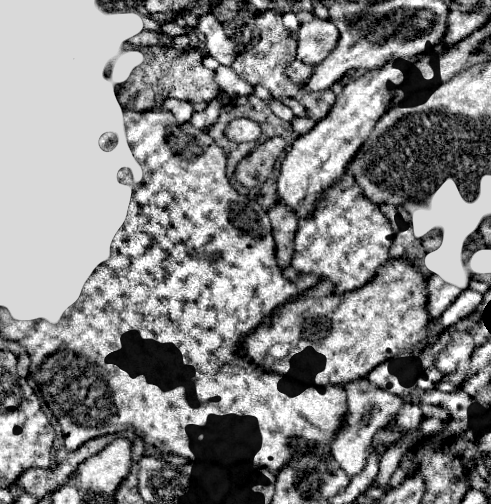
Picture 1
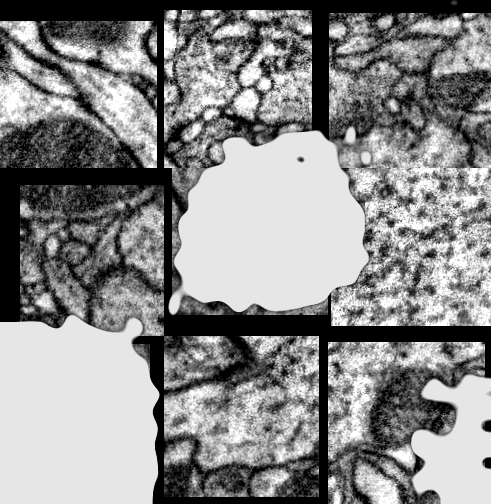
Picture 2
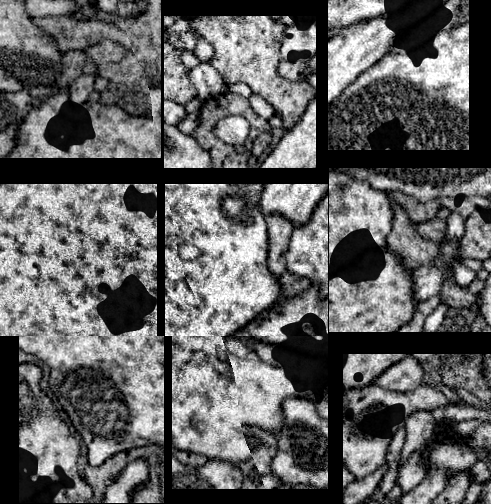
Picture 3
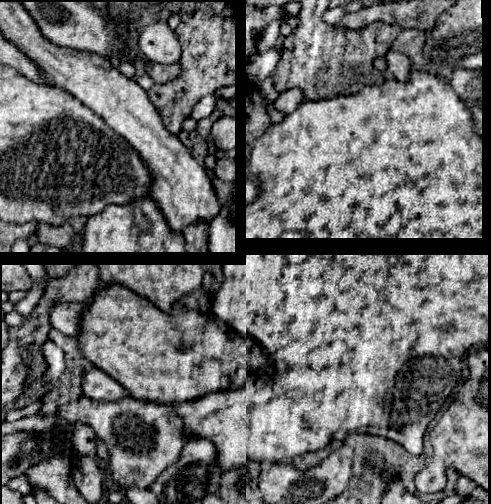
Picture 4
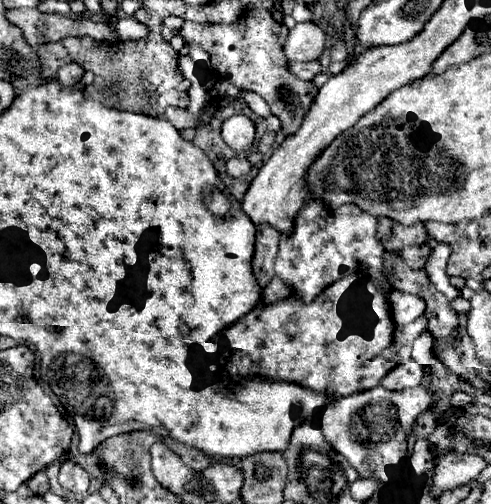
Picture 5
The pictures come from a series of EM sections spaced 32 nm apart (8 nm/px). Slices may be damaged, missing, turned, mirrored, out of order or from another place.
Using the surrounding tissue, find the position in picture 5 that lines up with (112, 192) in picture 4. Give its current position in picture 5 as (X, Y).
(351, 191)

